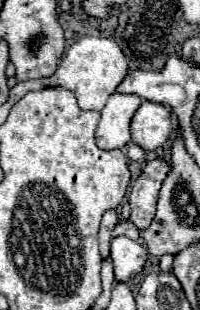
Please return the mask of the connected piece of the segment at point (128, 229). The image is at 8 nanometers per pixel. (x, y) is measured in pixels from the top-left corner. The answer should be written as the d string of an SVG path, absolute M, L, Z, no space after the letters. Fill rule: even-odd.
M119 220L117 226L113 228L111 236L113 238L117 238L117 236L129 236L133 240L139 240L139 228L131 220Z

